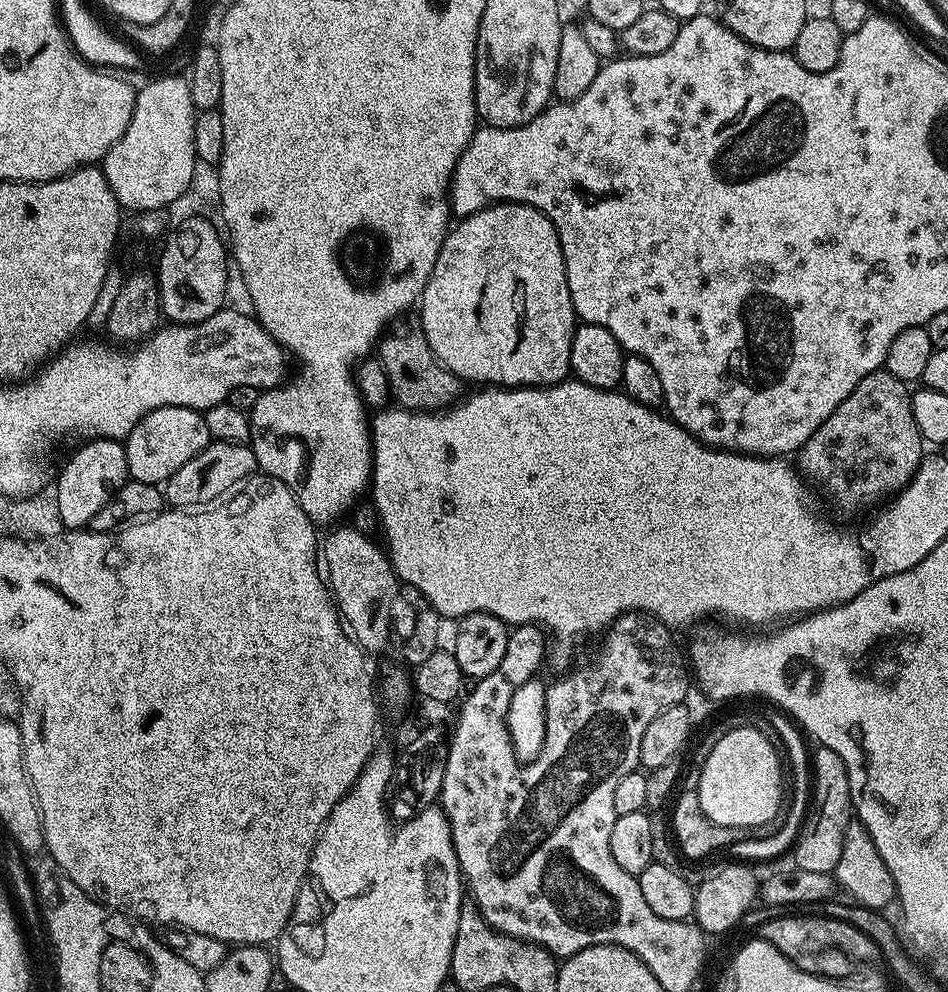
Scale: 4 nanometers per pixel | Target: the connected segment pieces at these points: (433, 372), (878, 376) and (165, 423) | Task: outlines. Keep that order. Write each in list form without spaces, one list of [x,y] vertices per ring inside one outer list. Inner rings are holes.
[[[391,332],[379,341],[378,359],[386,370],[392,400],[409,412],[438,412],[457,403],[462,396],[462,381],[436,362],[436,356],[428,349],[423,332]]]
[[[883,370],[866,374],[858,386],[810,434],[810,438],[798,453],[798,471],[809,485],[820,484],[820,488],[840,508],[868,508],[871,504],[879,505],[903,490],[920,469],[920,462],[926,455],[926,442],[920,436],[918,426],[914,422],[912,409],[912,392],[905,381],[894,378],[894,374]]]
[[[186,406],[157,408],[143,416],[123,441],[128,475],[138,482],[163,485],[174,474],[178,474],[178,470],[182,470],[190,458],[202,454],[202,450],[206,450],[210,443],[213,443],[213,439],[204,421],[203,411]]]

